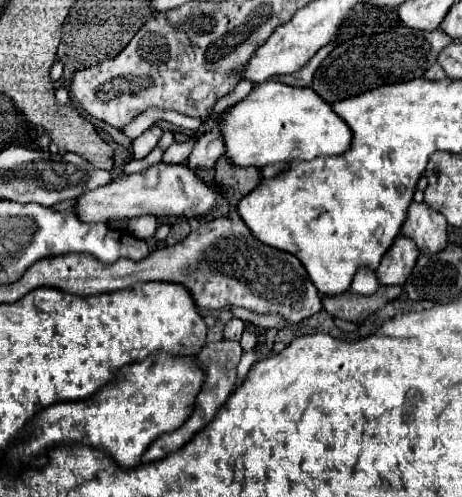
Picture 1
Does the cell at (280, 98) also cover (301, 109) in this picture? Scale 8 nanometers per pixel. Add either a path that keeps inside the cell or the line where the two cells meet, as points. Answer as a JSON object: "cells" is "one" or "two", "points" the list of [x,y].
{"cells":"one","points":[[291,106]]}

